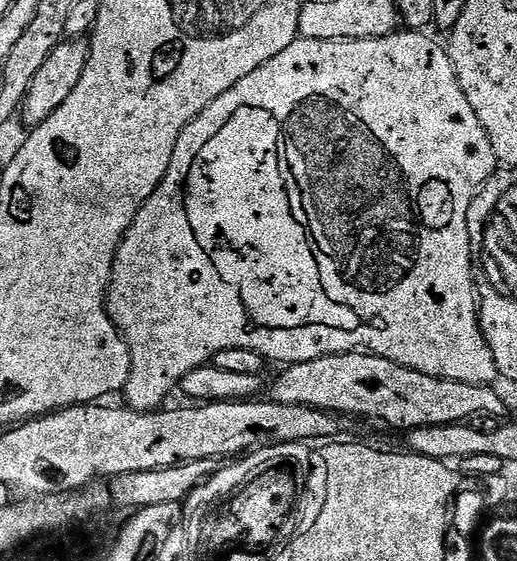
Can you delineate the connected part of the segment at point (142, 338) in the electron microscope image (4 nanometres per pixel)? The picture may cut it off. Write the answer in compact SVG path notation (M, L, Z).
M396 31L389 34L388 37L374 37L360 41L322 41L321 39L299 37L289 47L285 47L285 51L281 51L281 55L273 55L273 59L269 59L264 65L257 67L257 71L245 75L245 79L237 82L235 87L227 92L227 96L219 98L218 102L212 105L201 119L189 122L187 129L181 131L179 148L169 163L169 171L165 171L163 184L157 187L154 198L147 202L145 208L137 215L137 219L133 219L129 231L123 236L123 242L120 243L115 256L111 286L107 292L107 310L113 323L126 339L131 352L131 374L127 380L125 398L127 397L126 404L135 412L150 413L162 410L165 405L163 400L174 389L176 392L180 388L181 382L191 371L214 362L215 356L230 349L248 349L258 353L268 362L283 361L284 366L305 363L338 353L362 351L371 353L374 357L389 359L401 367L421 371L421 375L433 375L437 379L449 379L457 383L491 385L499 377L499 368L493 359L493 351L488 347L487 341L483 337L483 328L479 325L479 298L477 296L477 273L473 268L473 245L471 249L473 229L469 224L471 204L478 197L479 190L497 172L495 152L493 143L489 143L489 135L485 135L485 127L481 127L481 119L477 119L477 111L473 111L473 107L469 107L469 99L465 99L465 91L461 91L461 83L457 79L455 68L446 48L442 44L439 46L433 38L426 37L427 35L423 31Z

